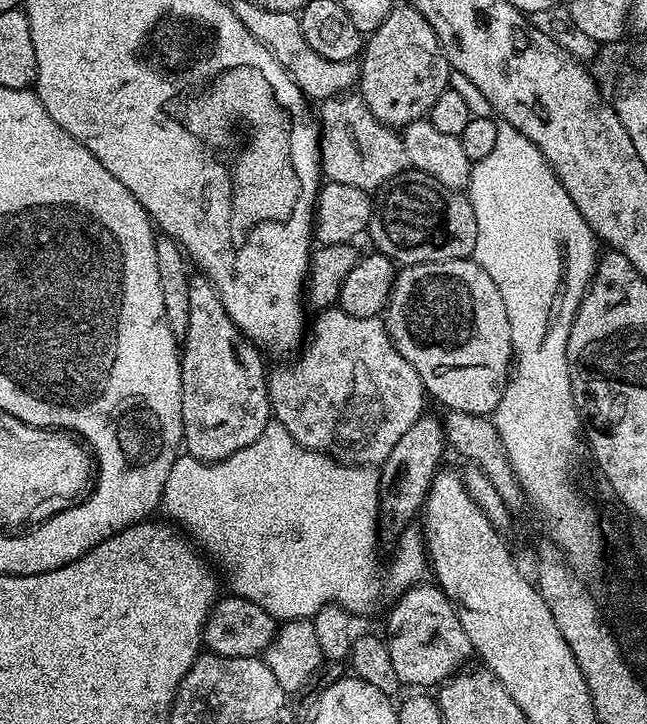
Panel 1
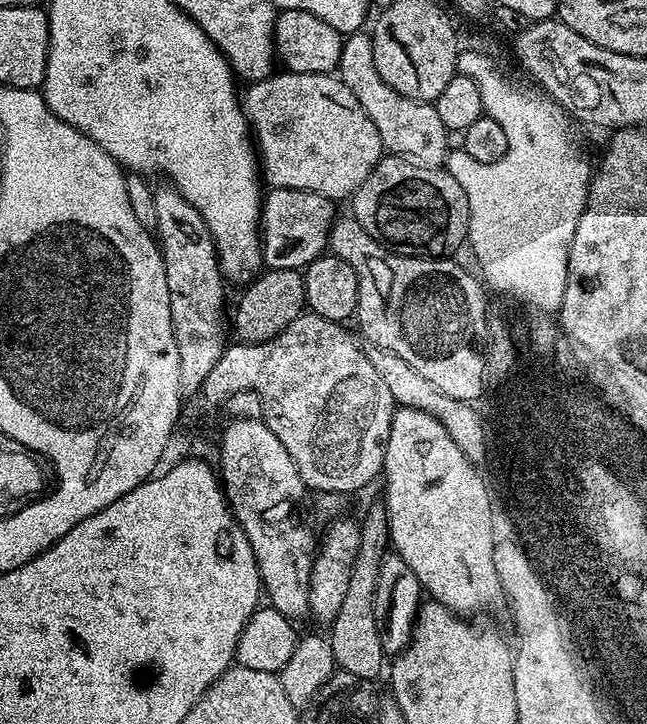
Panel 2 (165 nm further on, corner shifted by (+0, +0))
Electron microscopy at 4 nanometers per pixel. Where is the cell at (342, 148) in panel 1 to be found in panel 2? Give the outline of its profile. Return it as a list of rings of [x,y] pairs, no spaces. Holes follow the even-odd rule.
[[[277,71],[265,80],[257,80],[247,85],[248,93],[243,93],[242,107],[251,127],[258,154],[262,159],[262,176],[269,180],[272,188],[293,188],[322,194],[333,202],[347,201],[353,192],[366,182],[370,170],[385,155],[386,149],[378,128],[362,110],[358,98],[342,83],[339,75],[327,72]]]

